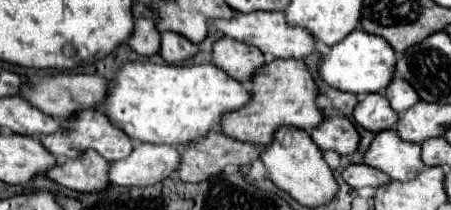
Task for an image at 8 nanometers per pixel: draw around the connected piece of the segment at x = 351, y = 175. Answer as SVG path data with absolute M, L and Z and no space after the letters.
M352 164L348 166L344 172L342 172L342 178L352 186L352 188L362 188L362 186L382 186L382 184L388 184L390 182L390 176L372 168L372 166L366 166L366 164Z

